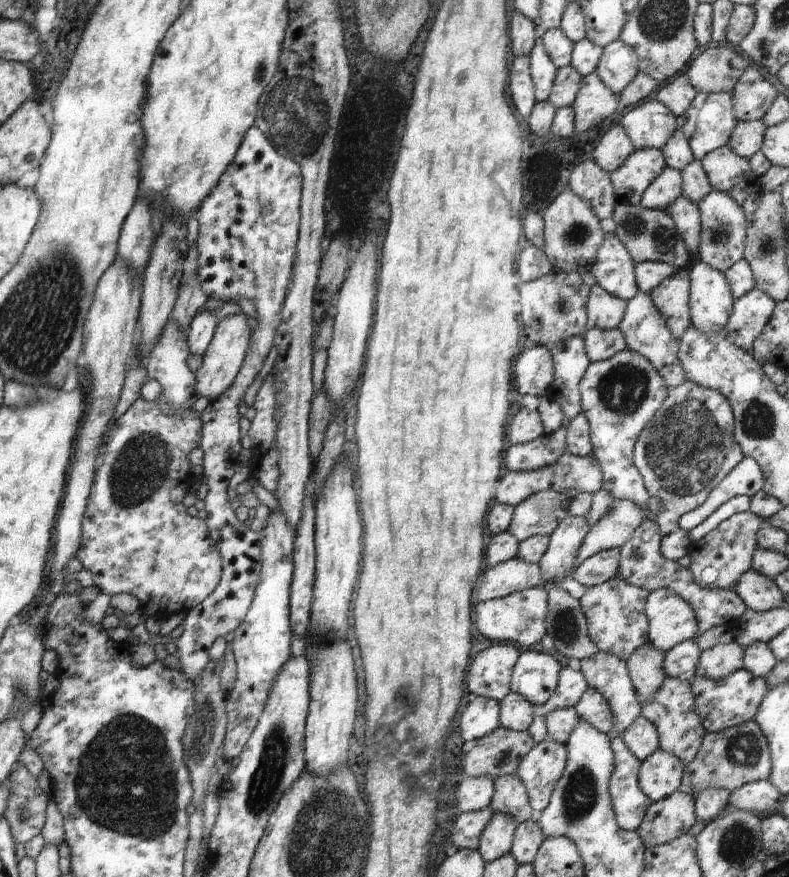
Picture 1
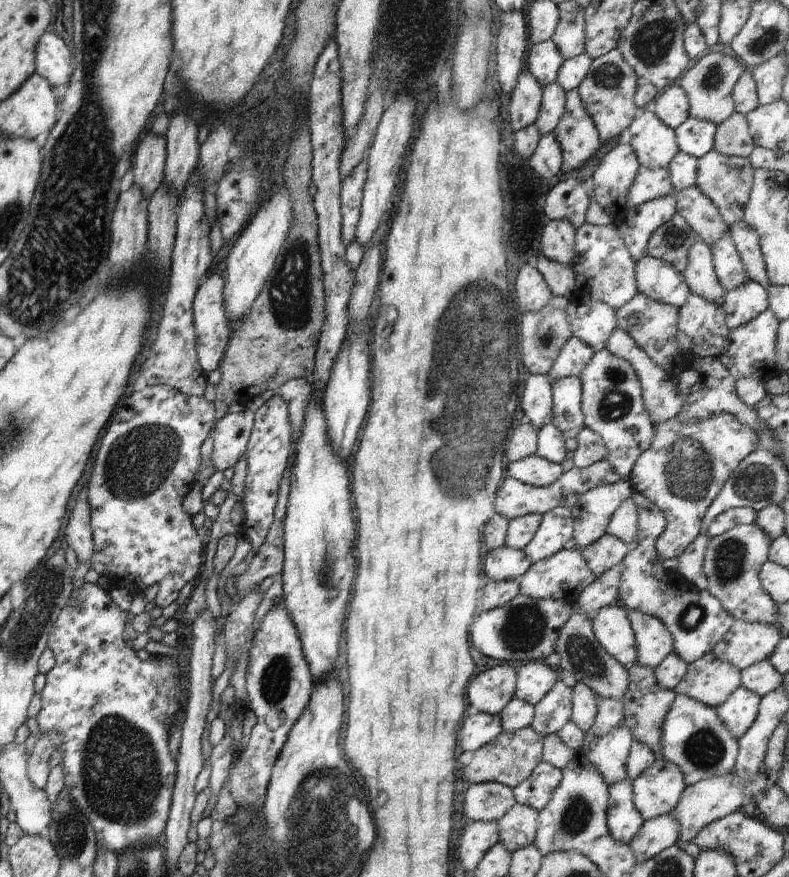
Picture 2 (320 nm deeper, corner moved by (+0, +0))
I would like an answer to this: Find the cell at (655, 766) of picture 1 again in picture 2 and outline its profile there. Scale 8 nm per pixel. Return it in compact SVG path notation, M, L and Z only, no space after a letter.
M657 758L631 785L634 806L644 821L670 814L687 787L680 768L664 758Z

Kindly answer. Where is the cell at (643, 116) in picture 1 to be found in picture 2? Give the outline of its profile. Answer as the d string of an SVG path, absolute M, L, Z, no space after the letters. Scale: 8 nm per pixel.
M650 107L636 116L618 142L630 144L639 164L646 168L667 168L679 151L675 130L662 124Z

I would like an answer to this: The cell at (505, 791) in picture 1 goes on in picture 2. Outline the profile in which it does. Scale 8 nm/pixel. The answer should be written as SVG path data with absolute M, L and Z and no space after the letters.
M526 805L514 806L497 820L499 841L511 852L534 845L539 812Z

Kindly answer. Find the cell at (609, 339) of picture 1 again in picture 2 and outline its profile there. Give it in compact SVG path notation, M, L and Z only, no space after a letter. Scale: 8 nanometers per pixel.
M570 337L551 366L550 378L557 381L564 377L579 377L594 353L590 345L584 344L579 338Z

